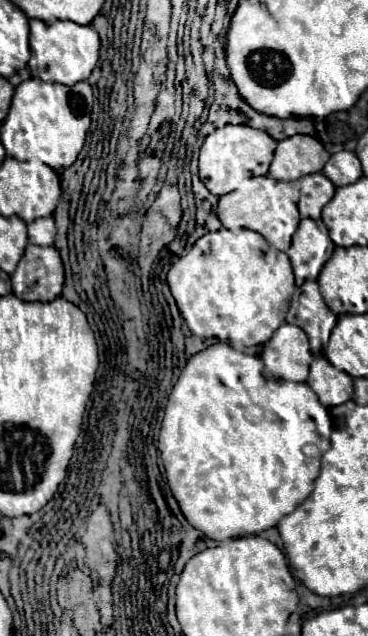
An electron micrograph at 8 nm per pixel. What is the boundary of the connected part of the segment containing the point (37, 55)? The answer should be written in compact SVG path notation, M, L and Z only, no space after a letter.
M30 19L29 46L31 49L31 72L45 82L59 82L73 86L87 80L99 60L99 34L91 26L79 26L75 22L53 22L51 26L41 20Z

